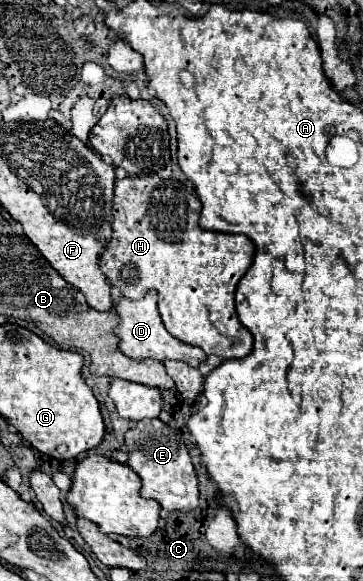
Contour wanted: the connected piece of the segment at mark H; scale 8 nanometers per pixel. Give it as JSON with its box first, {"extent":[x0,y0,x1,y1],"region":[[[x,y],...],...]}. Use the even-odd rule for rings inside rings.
{"extent":[100,176,254,358],"region":[[[126,176],[126,180],[116,180],[112,206],[114,232],[110,244],[102,252],[100,268],[108,282],[130,300],[140,300],[148,294],[148,290],[158,290],[162,322],[174,338],[202,348],[208,356],[220,354],[222,358],[242,358],[252,352],[252,334],[236,318],[234,290],[238,280],[252,264],[254,244],[246,236],[198,228],[200,208],[202,204],[198,196],[186,190],[186,186],[174,178],[162,180],[160,176]],[[184,216],[186,228],[172,228],[172,224],[178,224],[178,220],[184,220]]]}

